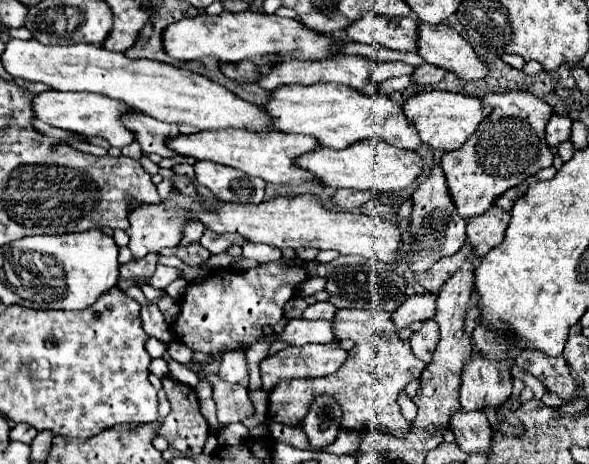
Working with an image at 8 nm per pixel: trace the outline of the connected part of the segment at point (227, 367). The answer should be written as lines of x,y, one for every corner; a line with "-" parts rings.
229,351
229,353
225,353
223,359
221,359
217,375
221,379
225,379
227,383
245,383
247,377
249,377
245,355
241,351

